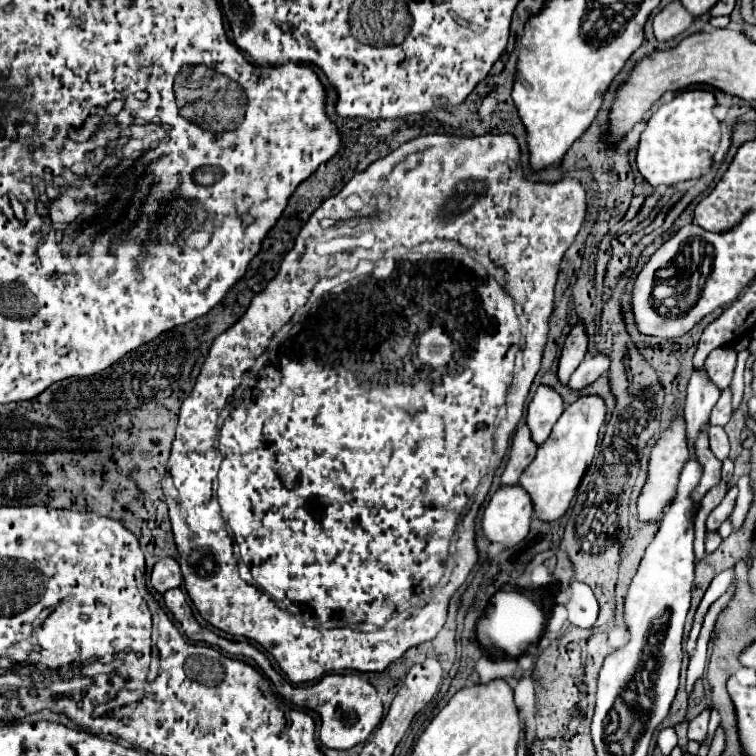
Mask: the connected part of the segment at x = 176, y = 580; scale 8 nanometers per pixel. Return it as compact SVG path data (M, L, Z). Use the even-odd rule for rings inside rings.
M164 557L160 559L154 569L152 569L152 587L158 593L164 593L172 587L180 587L182 585L182 573L180 573L180 565L174 557Z

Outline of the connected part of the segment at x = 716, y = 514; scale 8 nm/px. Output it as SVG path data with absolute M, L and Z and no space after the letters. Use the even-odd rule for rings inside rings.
M732 486L721 501L721 503L710 513L706 520L707 531L716 531L725 521L734 509L736 498L738 495L737 486Z

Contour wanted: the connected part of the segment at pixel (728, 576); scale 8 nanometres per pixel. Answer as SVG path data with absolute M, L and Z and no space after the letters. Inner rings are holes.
M733 568L726 569L719 573L712 580L710 586L706 590L699 607L694 616L693 627L687 639L686 652L690 655L691 651L696 647L697 639L700 634L704 617L713 602L721 597L728 589L734 577Z

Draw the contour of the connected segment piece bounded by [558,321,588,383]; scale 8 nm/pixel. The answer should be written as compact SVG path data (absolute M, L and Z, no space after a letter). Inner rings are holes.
M578 321L566 343L564 343L564 349L562 349L562 355L560 355L560 363L558 363L558 377L562 383L568 383L570 375L576 371L576 367L580 365L580 361L584 359L588 351L588 333L586 333L586 327L584 327L584 321Z

